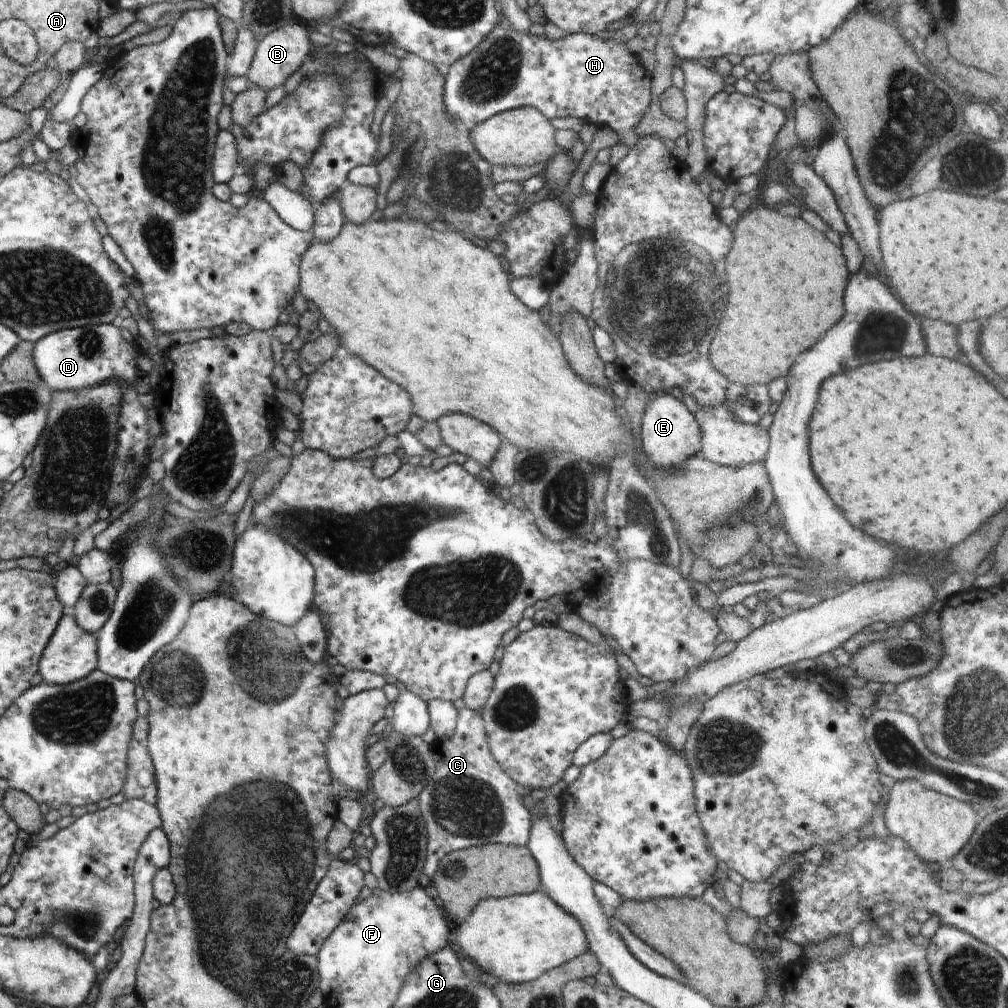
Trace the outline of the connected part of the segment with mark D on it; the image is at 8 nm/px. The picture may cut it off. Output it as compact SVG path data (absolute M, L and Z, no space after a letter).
M102 323L71 329L60 329L34 343L34 361L41 380L54 392L80 390L120 380L119 385L133 384L136 378L130 344L122 338L113 323Z

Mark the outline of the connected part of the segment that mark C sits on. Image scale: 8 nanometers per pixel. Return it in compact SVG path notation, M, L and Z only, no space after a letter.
M466 707L457 713L457 725L449 739L434 740L432 756L437 762L436 772L417 796L419 809L425 822L427 847L422 873L430 878L438 863L452 851L486 843L502 843L527 847L531 831L531 816L524 806L521 787L510 778L490 752L480 713Z

